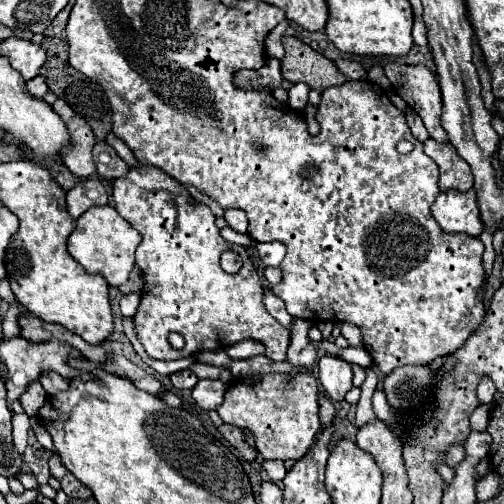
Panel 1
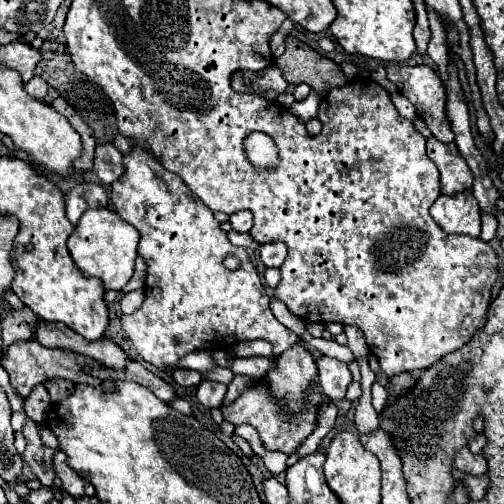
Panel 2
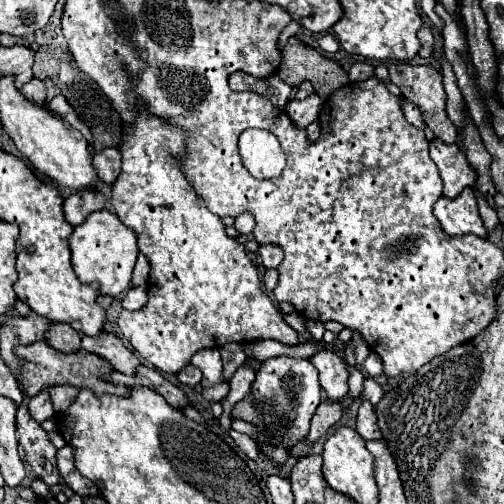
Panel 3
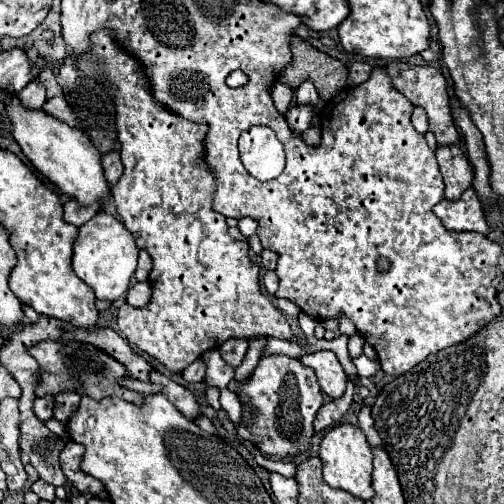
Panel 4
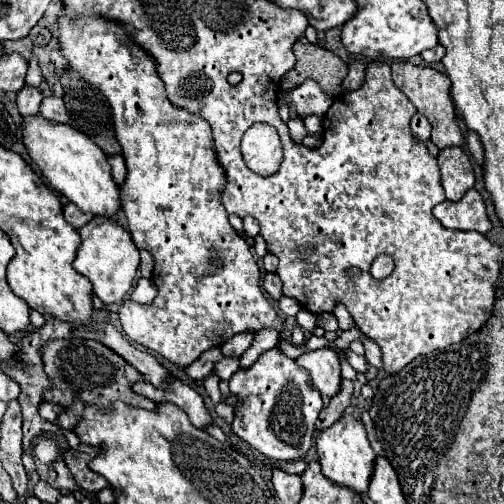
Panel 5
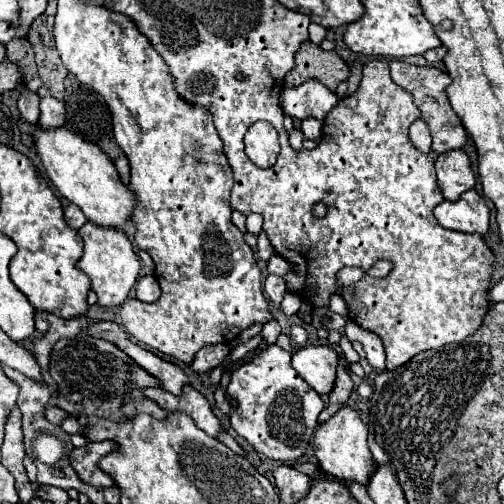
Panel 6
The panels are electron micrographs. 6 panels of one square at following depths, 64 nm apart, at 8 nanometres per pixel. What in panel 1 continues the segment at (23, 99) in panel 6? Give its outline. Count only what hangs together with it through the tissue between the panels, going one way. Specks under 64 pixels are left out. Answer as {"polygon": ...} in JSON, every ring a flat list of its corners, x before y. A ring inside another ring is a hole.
{"polygon":[[36,76,36,78,28,80,28,82,26,82,26,88,28,88,28,92,30,92,32,96,36,96,36,98,42,98,42,96,48,92,48,86,46,86,44,76]]}

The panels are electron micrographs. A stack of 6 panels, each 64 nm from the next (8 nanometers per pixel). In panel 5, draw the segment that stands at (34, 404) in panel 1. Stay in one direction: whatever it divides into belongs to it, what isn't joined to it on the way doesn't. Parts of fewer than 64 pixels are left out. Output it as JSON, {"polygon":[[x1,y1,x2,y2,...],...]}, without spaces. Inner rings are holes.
{"polygon":[[40,402,40,406,38,406,38,414,44,418,44,420,48,420,48,422,56,422,56,418,58,418,58,414,60,414,60,406,58,404,52,404,52,402]]}

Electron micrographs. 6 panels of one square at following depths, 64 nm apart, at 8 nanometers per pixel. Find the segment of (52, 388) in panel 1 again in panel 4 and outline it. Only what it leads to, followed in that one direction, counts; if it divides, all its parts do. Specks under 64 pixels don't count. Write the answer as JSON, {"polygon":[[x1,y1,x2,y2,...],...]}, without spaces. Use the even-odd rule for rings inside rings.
{"polygon":[[60,392,60,396,54,396,54,402,54,418,68,422,68,416,72,416,72,412,78,408,76,404,80,402,80,396,76,396,76,392]]}

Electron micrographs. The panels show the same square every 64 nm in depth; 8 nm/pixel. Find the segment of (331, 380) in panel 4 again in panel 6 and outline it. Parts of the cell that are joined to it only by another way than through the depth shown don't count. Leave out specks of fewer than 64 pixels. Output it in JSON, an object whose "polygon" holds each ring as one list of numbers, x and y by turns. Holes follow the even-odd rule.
{"polygon":[[304,346,292,356,294,370,318,392,330,394,336,380,338,354,328,346]]}

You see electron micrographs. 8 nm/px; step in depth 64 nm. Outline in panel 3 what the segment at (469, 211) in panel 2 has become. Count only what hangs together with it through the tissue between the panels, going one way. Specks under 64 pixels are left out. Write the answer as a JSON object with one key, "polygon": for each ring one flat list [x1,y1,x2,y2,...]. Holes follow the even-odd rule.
{"polygon":[[464,188,454,200,442,196,434,204,434,216,446,234,486,236,486,228,478,214,478,202,472,188]]}

